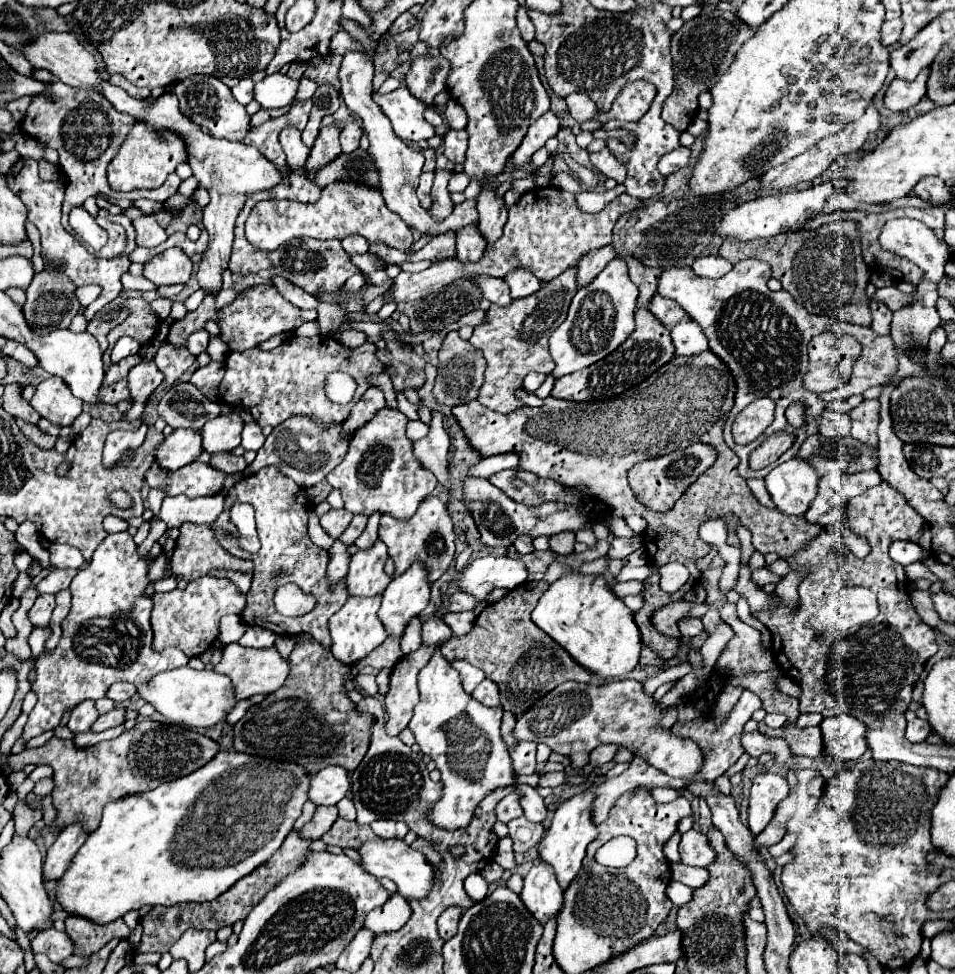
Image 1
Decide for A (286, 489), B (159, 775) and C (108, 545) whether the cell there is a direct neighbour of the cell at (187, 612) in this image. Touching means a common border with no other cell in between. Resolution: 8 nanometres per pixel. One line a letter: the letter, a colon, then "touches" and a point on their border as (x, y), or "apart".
A: touches (245, 604)
B: apart
C: touches (153, 635)

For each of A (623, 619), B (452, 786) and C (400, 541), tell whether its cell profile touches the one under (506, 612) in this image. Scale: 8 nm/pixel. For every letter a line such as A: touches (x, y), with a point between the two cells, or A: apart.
A: touches (552, 638)
B: touches (443, 656)
C: apart

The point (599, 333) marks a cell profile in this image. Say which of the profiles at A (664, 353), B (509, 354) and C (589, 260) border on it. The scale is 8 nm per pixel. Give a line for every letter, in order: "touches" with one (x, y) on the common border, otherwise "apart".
A: touches (607, 354)
B: touches (557, 328)
C: touches (596, 275)

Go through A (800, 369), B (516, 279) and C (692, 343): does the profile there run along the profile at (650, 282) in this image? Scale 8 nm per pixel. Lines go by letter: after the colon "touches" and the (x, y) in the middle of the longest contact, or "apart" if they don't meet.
A: touches (657, 282)
B: apart
C: apart

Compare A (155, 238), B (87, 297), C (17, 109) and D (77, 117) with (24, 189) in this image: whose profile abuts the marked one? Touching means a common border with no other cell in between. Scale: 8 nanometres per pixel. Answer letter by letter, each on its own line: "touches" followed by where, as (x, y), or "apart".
A: touches (135, 234)
B: touches (97, 296)
C: apart
D: touches (61, 212)

